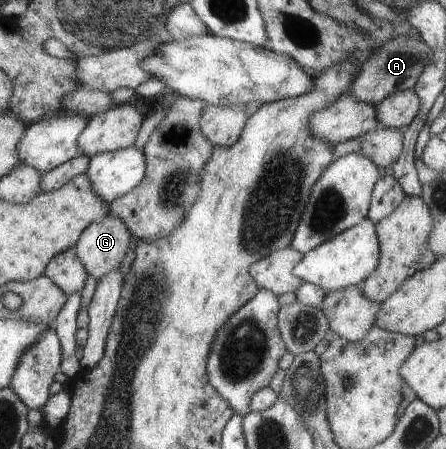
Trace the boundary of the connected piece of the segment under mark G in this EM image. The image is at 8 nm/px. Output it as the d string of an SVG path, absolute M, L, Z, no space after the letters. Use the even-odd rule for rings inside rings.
M108 212L103 221L91 222L82 231L78 242L74 246L78 258L88 271L88 276L93 276L98 280L107 272L118 269L124 260L128 246L130 246L130 235L125 222L112 212Z

